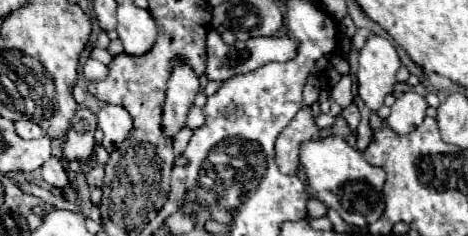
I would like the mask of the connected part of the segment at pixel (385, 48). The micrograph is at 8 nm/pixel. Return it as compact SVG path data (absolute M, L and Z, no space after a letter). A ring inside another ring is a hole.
M371 35L365 47L359 51L359 97L363 103L377 111L383 105L385 95L393 93L395 73L401 67L401 59L393 43L385 37Z

